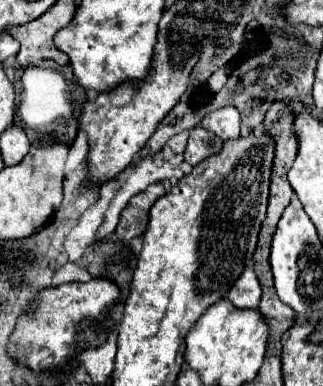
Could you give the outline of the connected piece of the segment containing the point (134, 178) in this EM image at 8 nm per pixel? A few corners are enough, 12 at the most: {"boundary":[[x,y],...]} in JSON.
{"boundary":[[187,131],[165,143],[143,159],[119,189],[95,235],[115,231],[133,195],[171,177],[181,179]]}

